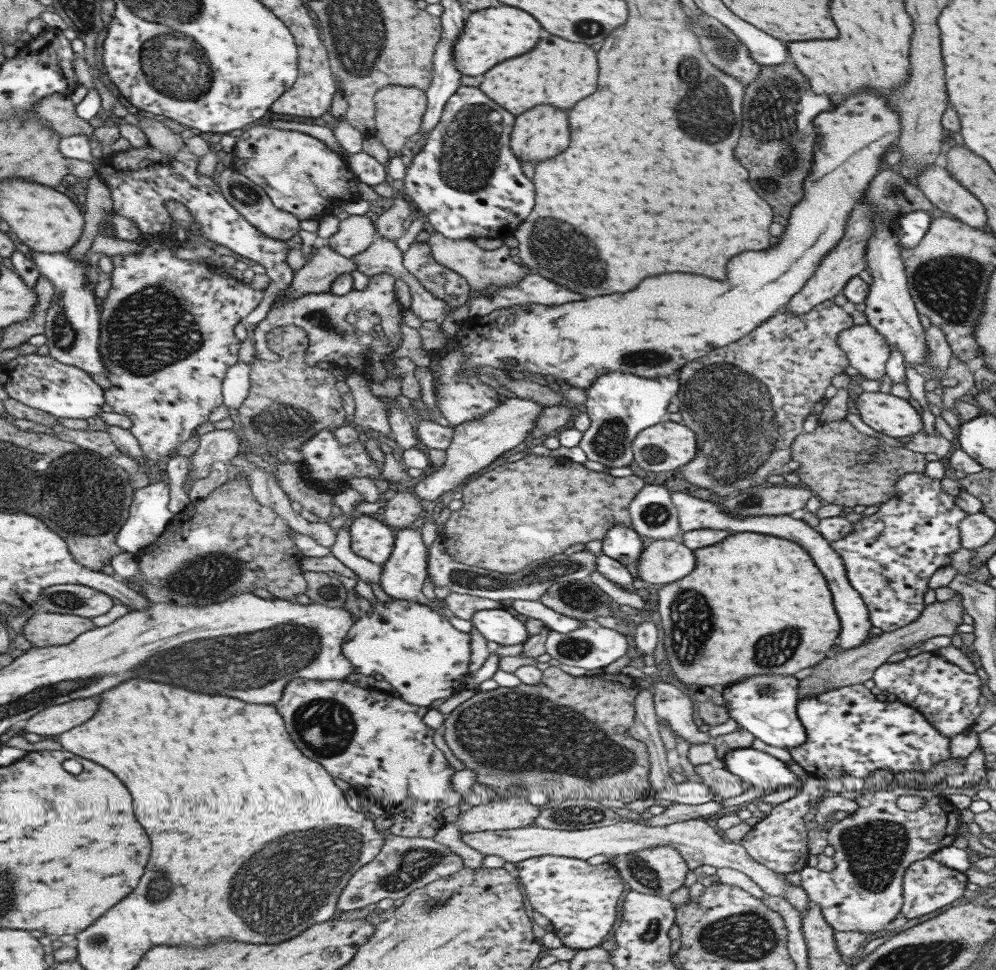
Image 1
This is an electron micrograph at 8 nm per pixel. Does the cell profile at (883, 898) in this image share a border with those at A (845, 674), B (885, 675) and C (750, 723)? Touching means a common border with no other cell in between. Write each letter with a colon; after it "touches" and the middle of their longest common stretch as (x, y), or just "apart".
A: apart
B: apart
C: apart

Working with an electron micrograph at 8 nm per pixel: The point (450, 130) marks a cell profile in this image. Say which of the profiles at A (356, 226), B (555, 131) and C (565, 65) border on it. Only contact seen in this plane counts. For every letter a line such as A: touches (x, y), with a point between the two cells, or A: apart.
A: apart
B: touches (508, 141)
C: touches (494, 102)

